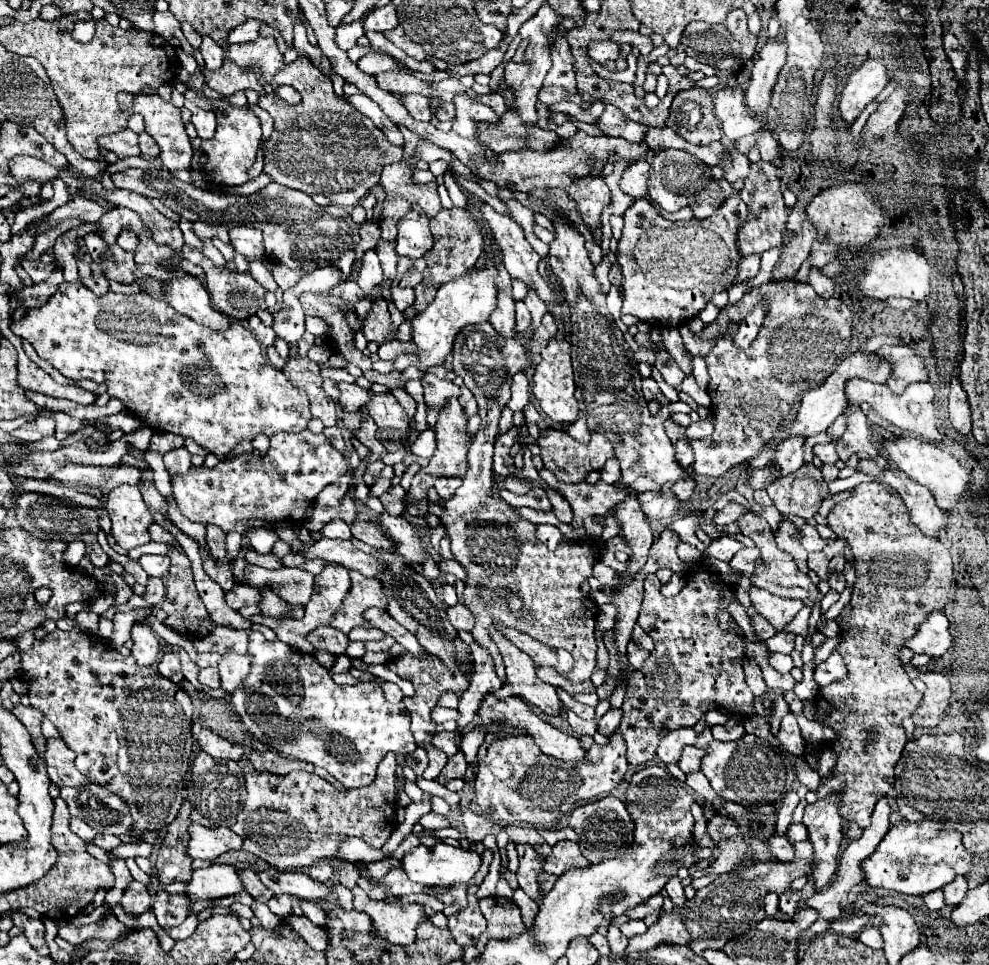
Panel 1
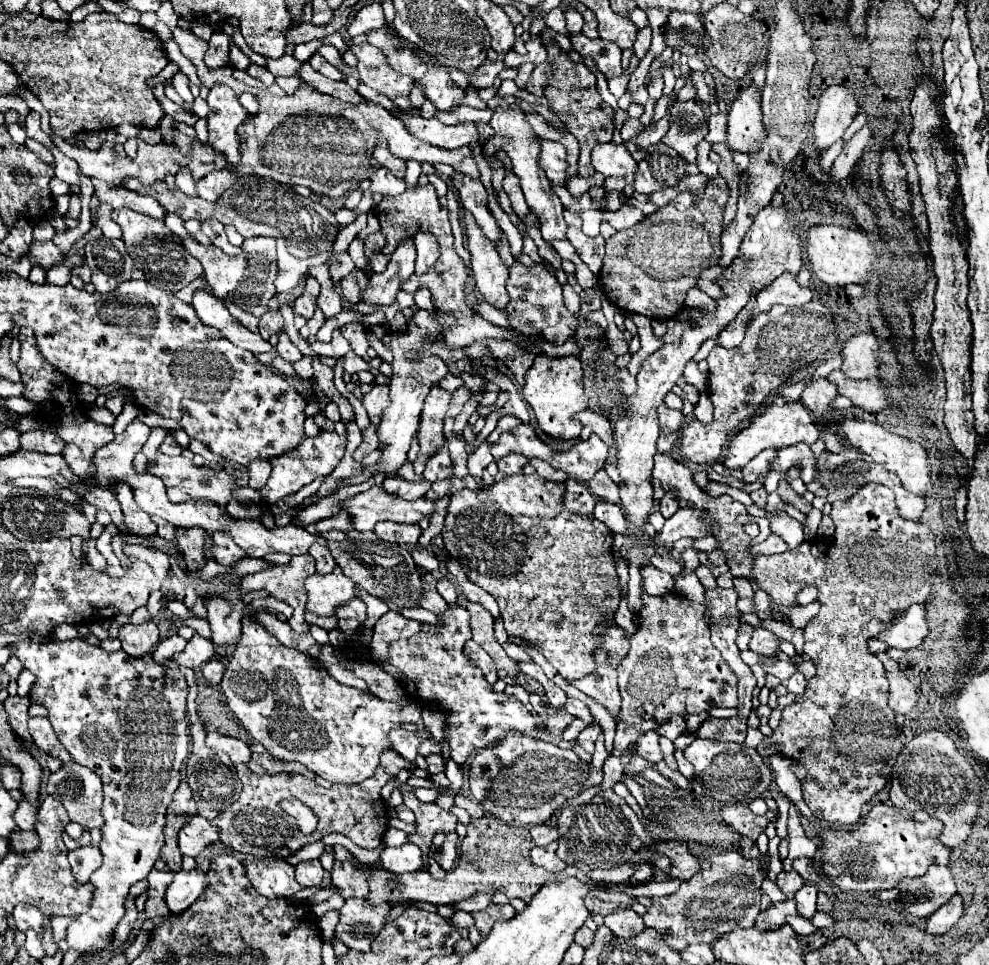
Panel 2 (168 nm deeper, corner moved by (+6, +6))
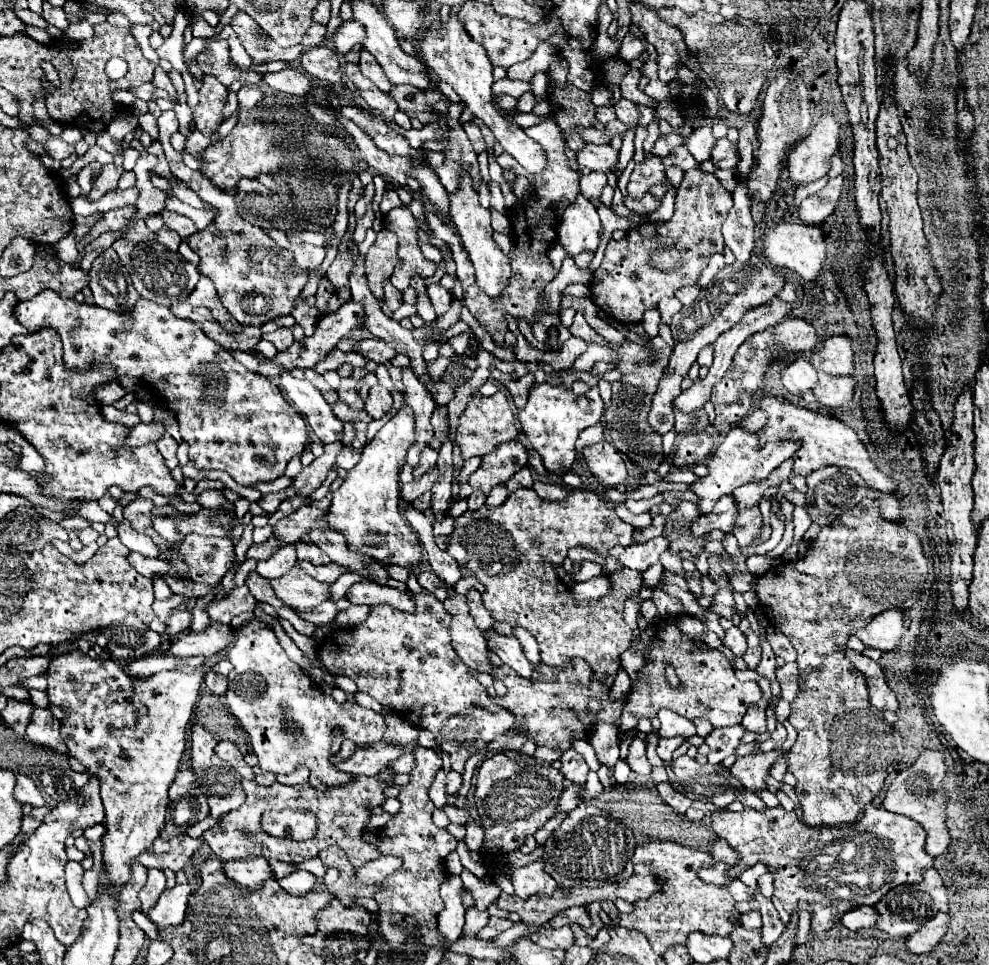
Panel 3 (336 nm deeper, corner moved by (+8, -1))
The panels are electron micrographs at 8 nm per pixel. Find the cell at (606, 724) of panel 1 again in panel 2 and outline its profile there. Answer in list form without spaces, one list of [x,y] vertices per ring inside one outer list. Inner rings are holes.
[[[592,723],[590,727],[586,727],[580,735],[578,735],[578,741],[582,743],[582,747],[588,751],[588,753],[594,753],[594,743],[598,741],[598,737],[602,735],[602,727]]]

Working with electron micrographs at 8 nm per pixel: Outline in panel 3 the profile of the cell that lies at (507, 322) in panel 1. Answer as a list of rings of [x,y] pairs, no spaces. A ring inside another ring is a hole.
[[[460,172],[460,186],[454,194],[450,194],[450,216],[456,226],[456,232],[462,238],[462,244],[466,252],[470,254],[470,260],[476,268],[476,284],[490,296],[498,298],[504,284],[510,278],[510,260],[508,256],[498,248],[498,244],[492,238],[492,226],[490,226],[490,210],[482,208],[478,202],[478,192],[472,188],[472,180],[466,172]]]

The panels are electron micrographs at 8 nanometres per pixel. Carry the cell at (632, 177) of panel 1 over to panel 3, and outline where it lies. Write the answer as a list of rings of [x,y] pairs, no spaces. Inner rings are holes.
[[[586,144],[576,152],[576,160],[582,168],[608,172],[618,162],[618,152],[612,146],[594,146]]]

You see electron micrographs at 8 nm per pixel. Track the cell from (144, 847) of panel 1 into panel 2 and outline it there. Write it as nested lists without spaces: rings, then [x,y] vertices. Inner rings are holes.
[[[86,845],[86,847],[78,847],[78,849],[70,851],[68,861],[72,865],[76,881],[86,883],[90,879],[90,875],[102,865],[102,853],[94,845]]]

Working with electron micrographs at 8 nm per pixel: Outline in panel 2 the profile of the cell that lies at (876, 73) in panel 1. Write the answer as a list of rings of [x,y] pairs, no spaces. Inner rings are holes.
[[[830,85],[822,93],[814,121],[814,143],[820,151],[838,141],[856,117],[858,101],[852,91],[854,89],[848,85]]]

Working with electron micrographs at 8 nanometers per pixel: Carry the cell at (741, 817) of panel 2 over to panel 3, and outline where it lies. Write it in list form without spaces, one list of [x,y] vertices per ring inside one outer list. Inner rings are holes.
[[[782,806],[766,810],[744,808],[736,814],[720,810],[710,818],[714,832],[738,854],[738,862],[726,870],[726,876],[736,880],[758,862],[766,864],[770,872],[774,872],[774,896],[788,914],[792,914],[800,902],[810,904],[816,934],[834,928],[848,910],[874,906],[890,888],[916,884],[934,860],[924,852],[926,830],[922,830],[918,822],[876,806],[870,806],[870,812],[864,810],[860,820],[842,828],[812,828],[800,822],[796,812],[784,812]],[[864,844],[878,846],[874,852],[864,854]]]

